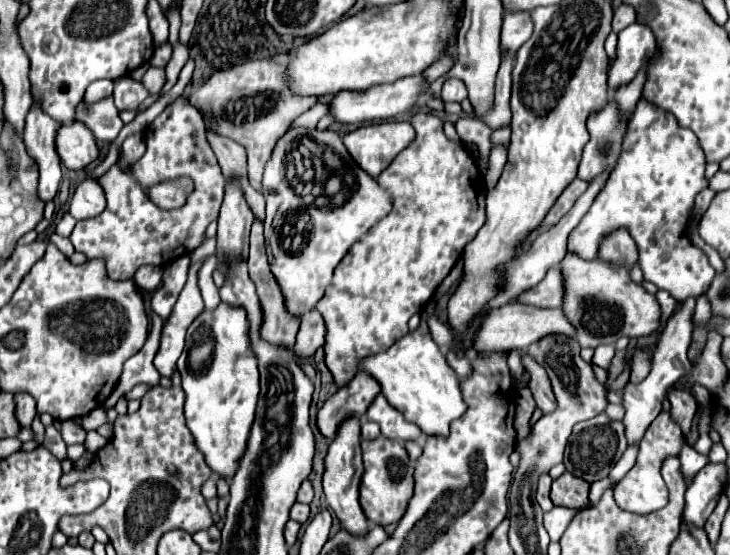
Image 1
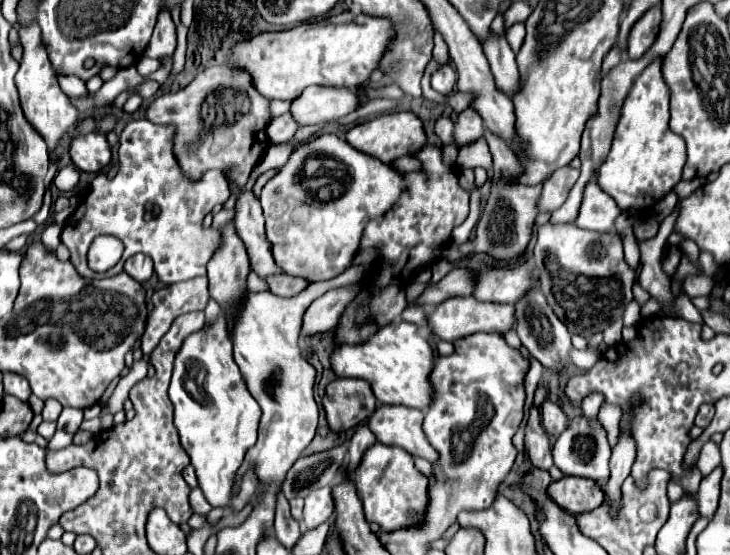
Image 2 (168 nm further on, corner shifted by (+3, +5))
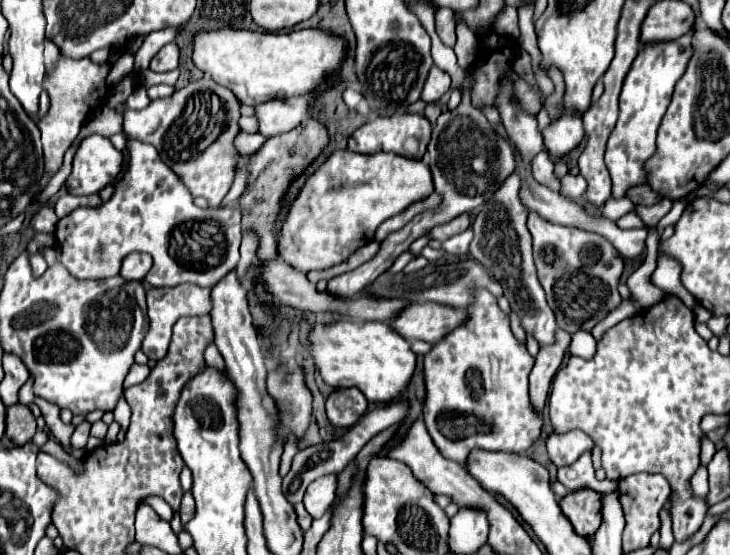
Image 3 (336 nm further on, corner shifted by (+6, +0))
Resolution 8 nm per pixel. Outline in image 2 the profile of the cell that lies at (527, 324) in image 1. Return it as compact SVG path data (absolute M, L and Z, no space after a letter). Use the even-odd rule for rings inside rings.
M451 297L445 303L437 305L433 313L427 315L427 325L435 337L445 341L457 341L465 335L475 331L485 333L507 333L515 325L515 309L513 305L499 305L499 303L481 303L473 297Z

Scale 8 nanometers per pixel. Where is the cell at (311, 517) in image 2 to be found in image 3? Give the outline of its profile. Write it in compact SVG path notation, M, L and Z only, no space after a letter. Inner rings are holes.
M324 476L322 480L316 480L308 486L304 496L304 508L308 508L308 514L314 520L322 518L322 514L332 506L334 490L336 490L336 476Z

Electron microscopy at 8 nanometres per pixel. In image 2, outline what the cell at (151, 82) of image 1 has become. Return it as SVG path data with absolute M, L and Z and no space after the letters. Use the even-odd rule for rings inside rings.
M143 57L139 63L137 63L137 71L139 75L143 77L149 77L153 71L157 71L161 67L161 61L159 59L149 59L149 57Z

